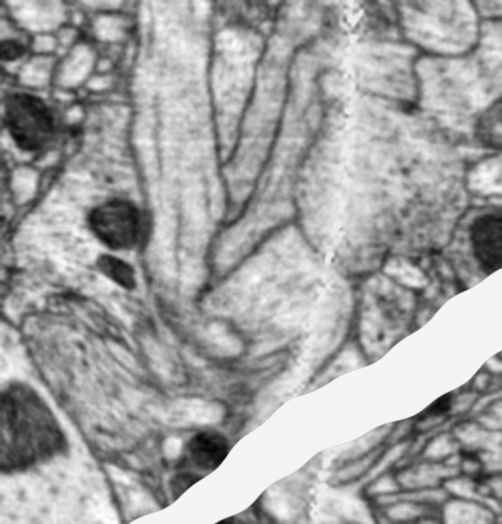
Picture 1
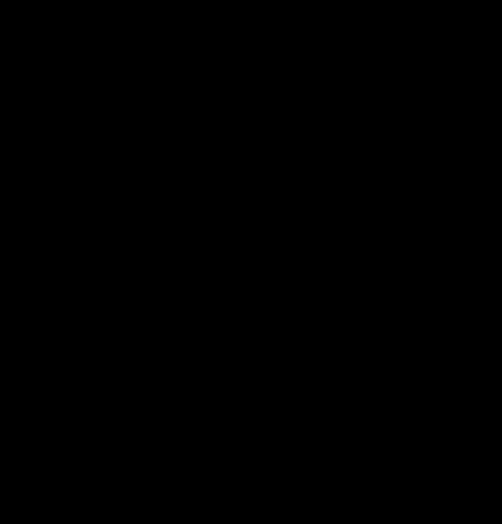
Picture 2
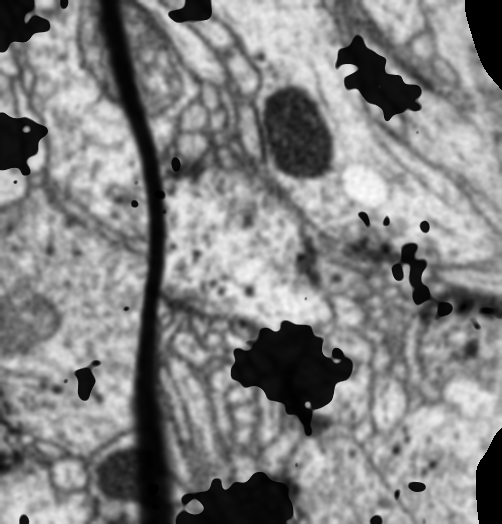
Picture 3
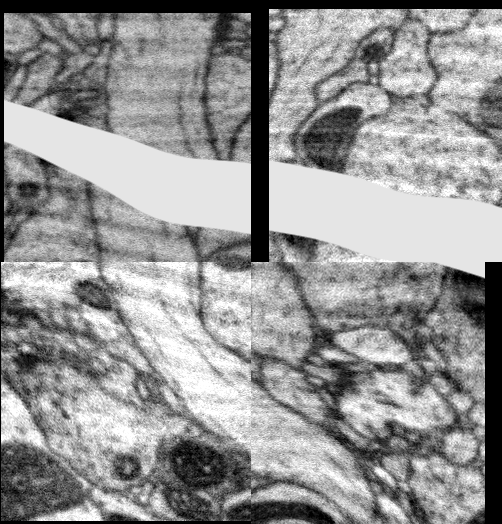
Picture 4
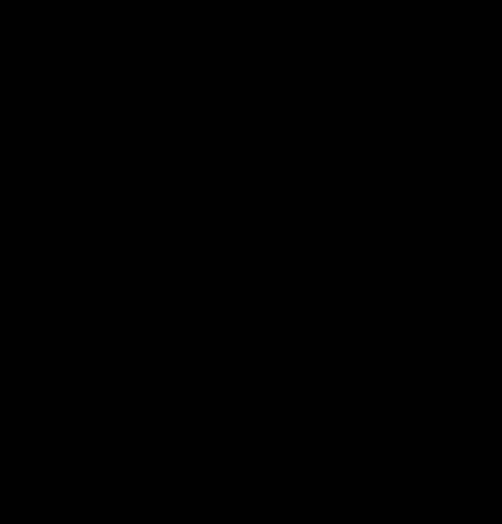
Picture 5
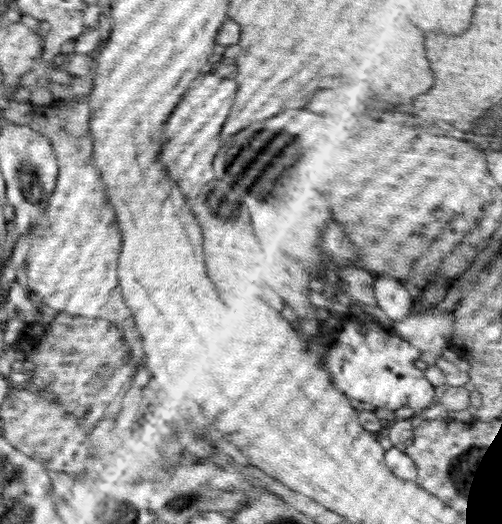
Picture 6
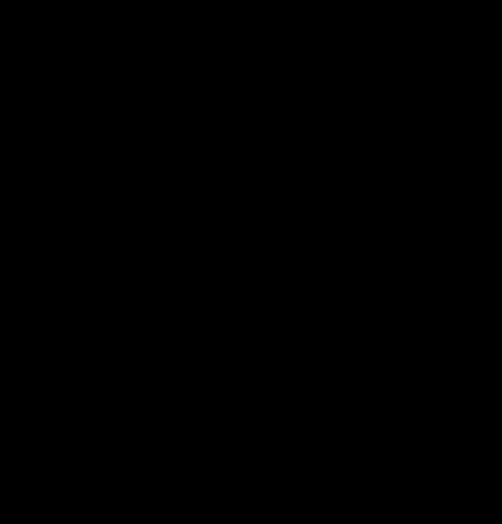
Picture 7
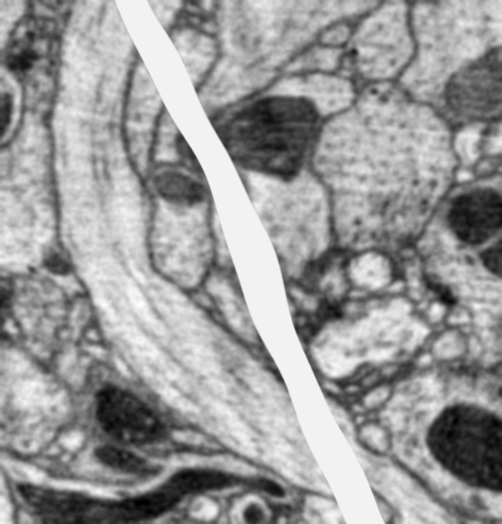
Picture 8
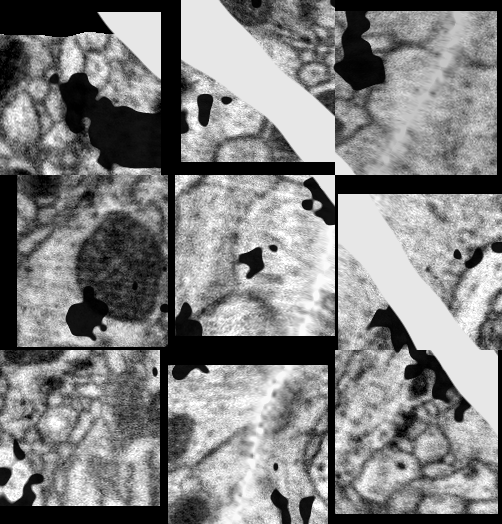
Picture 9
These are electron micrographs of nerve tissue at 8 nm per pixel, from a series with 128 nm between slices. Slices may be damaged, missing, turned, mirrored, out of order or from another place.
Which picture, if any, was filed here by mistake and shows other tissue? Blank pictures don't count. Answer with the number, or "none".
3

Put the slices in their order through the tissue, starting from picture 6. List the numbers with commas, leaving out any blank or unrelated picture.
6, 8, 4, 1, 9

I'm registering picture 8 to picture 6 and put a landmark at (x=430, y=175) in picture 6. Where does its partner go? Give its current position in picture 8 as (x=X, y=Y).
(x=403, y=147)

